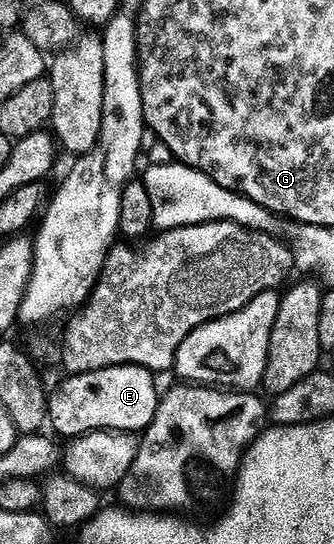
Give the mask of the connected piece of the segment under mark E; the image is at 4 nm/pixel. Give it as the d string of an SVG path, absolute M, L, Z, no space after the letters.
M114 365L92 373L76 373L66 379L49 397L49 425L63 439L100 431L138 434L147 430L157 415L161 389L155 386L156 374L140 365Z

